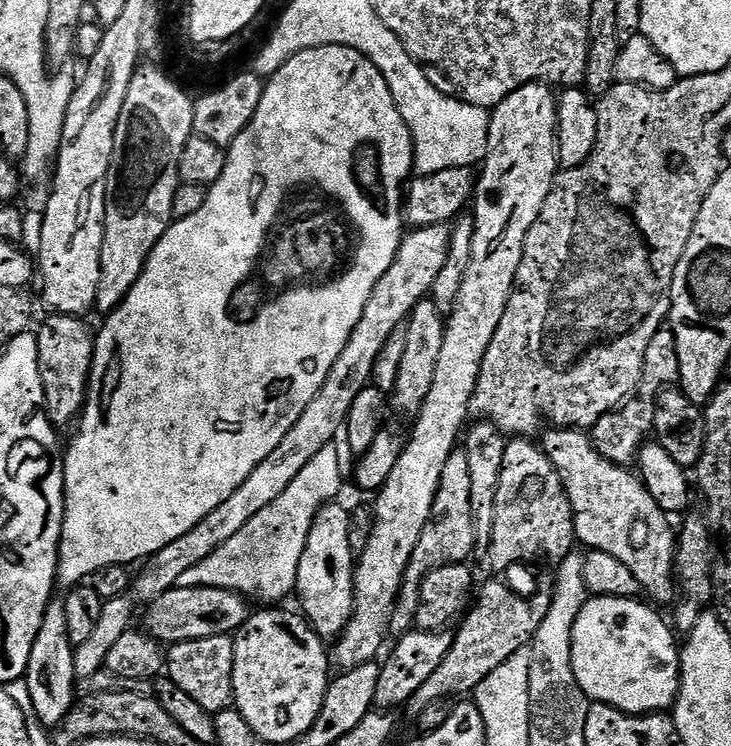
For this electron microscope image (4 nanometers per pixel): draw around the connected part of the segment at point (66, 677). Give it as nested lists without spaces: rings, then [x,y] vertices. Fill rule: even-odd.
[[[53,602],[49,604],[46,614],[42,618],[38,638],[34,638],[34,646],[30,650],[30,662],[26,673],[28,700],[32,703],[32,708],[42,723],[55,726],[64,721],[78,696],[76,677],[74,645],[69,642],[66,634],[66,610],[63,603]]]

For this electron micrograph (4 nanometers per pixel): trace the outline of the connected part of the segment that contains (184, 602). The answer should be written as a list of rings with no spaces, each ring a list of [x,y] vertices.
[[[182,588],[170,589],[162,598],[147,605],[148,617],[143,627],[153,640],[164,646],[180,644],[184,640],[201,640],[211,636],[235,633],[244,627],[250,615],[245,597],[238,592],[228,592],[224,588]]]

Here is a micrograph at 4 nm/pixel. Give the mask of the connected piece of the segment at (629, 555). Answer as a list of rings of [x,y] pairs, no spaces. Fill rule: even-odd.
[[[549,427],[543,433],[542,447],[556,468],[568,495],[577,541],[585,549],[597,548],[604,556],[618,558],[630,566],[641,589],[656,600],[674,592],[674,553],[678,536],[668,529],[669,517],[650,498],[644,482],[625,465],[610,462],[592,445],[592,437],[579,428]]]

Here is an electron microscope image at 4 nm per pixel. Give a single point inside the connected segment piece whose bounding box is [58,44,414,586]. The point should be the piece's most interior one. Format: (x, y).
(242, 310)

